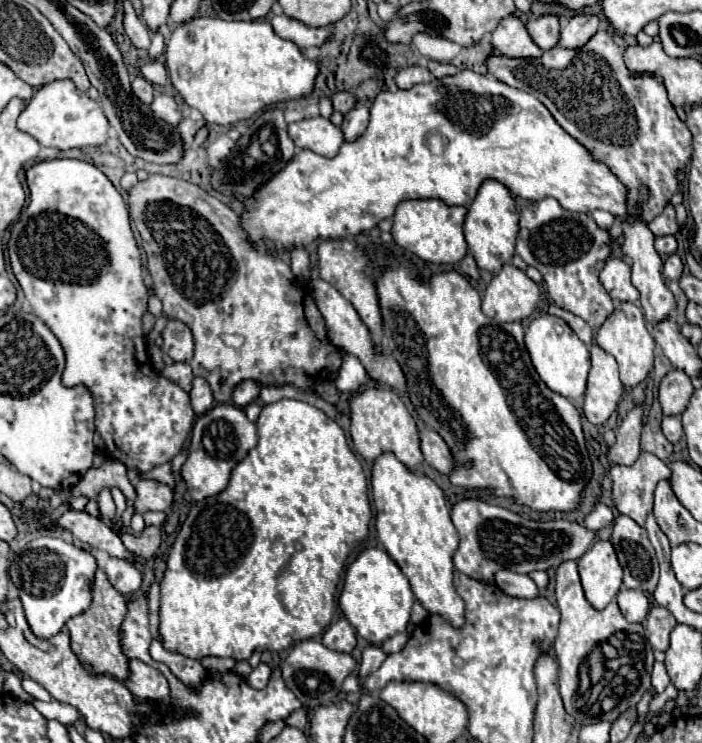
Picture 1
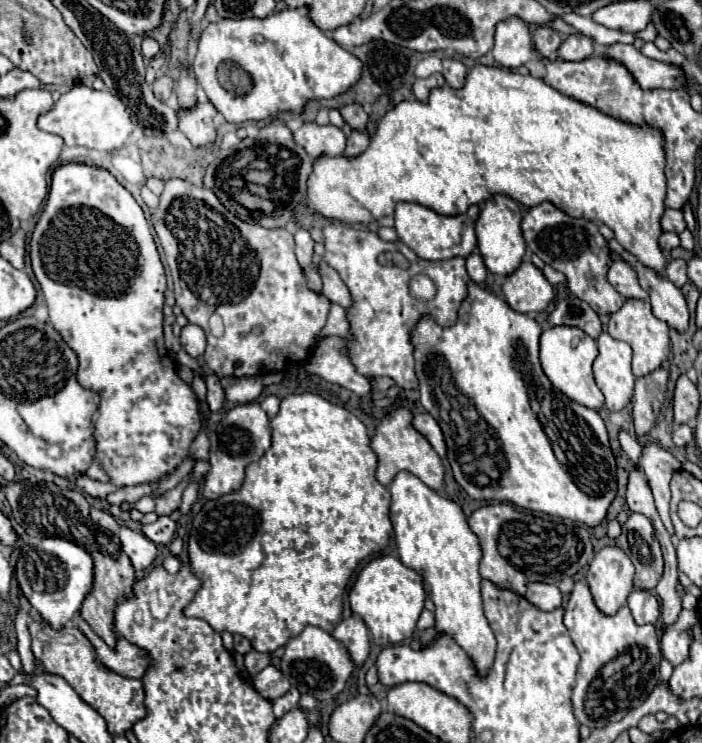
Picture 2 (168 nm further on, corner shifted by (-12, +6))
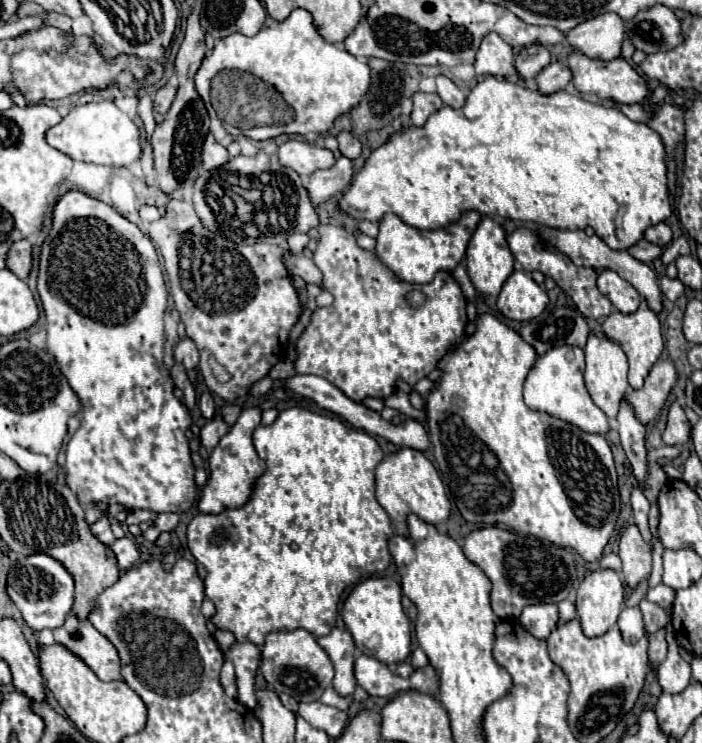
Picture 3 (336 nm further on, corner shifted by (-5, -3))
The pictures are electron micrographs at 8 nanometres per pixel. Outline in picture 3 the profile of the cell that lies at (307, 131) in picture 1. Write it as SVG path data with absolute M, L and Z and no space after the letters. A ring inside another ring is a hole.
M295 139L285 141L279 147L277 157L283 167L289 167L299 175L311 175L313 171L329 169L335 163L335 157L329 149L305 141L295 141Z

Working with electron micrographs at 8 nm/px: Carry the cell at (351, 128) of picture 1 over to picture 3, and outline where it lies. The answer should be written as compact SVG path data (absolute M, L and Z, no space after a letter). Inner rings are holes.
M339 157L331 169L315 171L307 183L307 191L313 207L317 209L321 203L345 191L351 183L351 175L353 175L353 165L351 159L345 157Z

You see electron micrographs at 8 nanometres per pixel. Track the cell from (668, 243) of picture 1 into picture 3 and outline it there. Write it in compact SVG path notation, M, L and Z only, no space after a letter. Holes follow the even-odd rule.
M641 239L641 241L637 241L633 247L629 247L629 249L627 249L627 253L629 253L629 255L633 255L635 259L639 259L639 261L647 263L647 261L653 261L653 259L661 257L661 247L653 245L653 243L645 241L645 239Z

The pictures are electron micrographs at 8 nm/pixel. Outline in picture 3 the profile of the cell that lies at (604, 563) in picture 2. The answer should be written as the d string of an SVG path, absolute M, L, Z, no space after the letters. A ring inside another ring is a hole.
M599 569L589 573L577 589L577 617L587 637L599 637L615 627L621 607L625 603L625 589L619 573Z

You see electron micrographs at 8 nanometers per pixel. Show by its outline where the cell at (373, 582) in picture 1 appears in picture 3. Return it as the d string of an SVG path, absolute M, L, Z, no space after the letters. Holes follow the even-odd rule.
M371 577L359 583L343 603L343 621L353 635L355 647L379 659L385 665L401 663L411 653L411 629L409 619L401 605L401 585L391 577Z

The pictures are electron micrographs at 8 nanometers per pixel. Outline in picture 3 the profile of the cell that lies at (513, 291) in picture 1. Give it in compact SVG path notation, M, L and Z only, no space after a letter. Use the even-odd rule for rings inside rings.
M513 271L497 297L499 311L513 321L529 321L543 313L549 297L541 285L525 271Z

